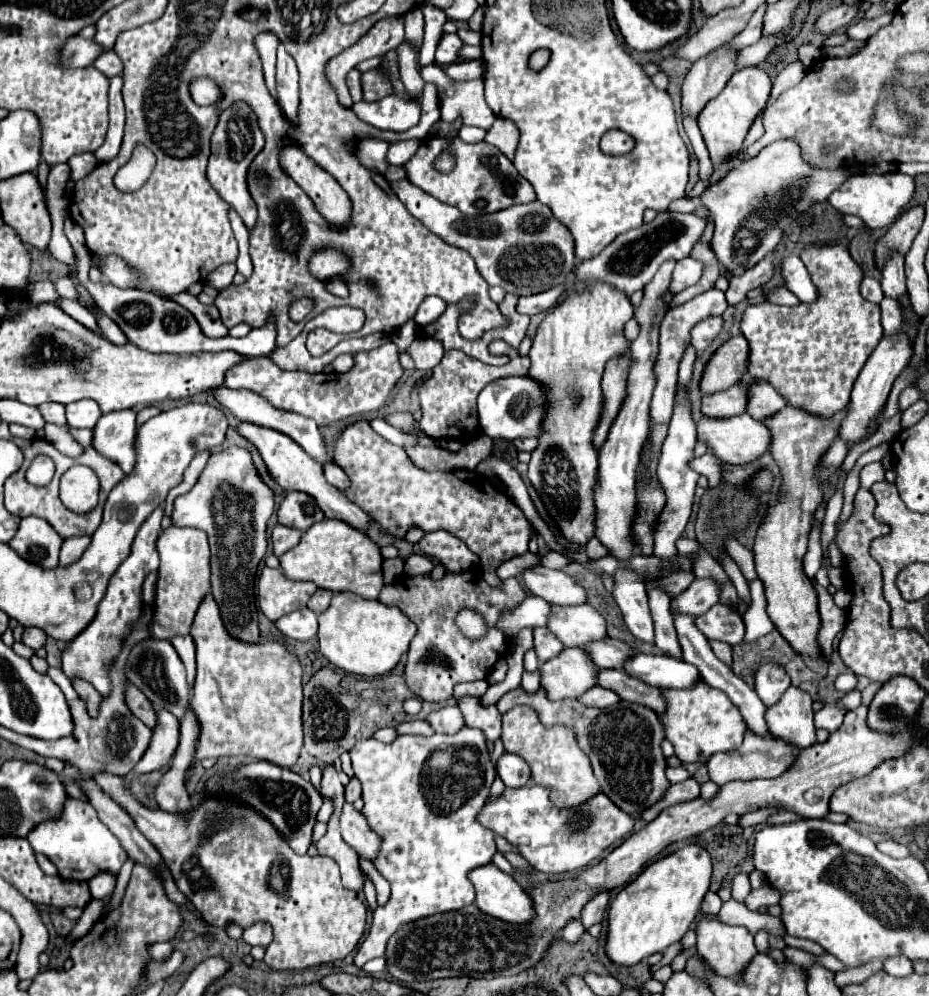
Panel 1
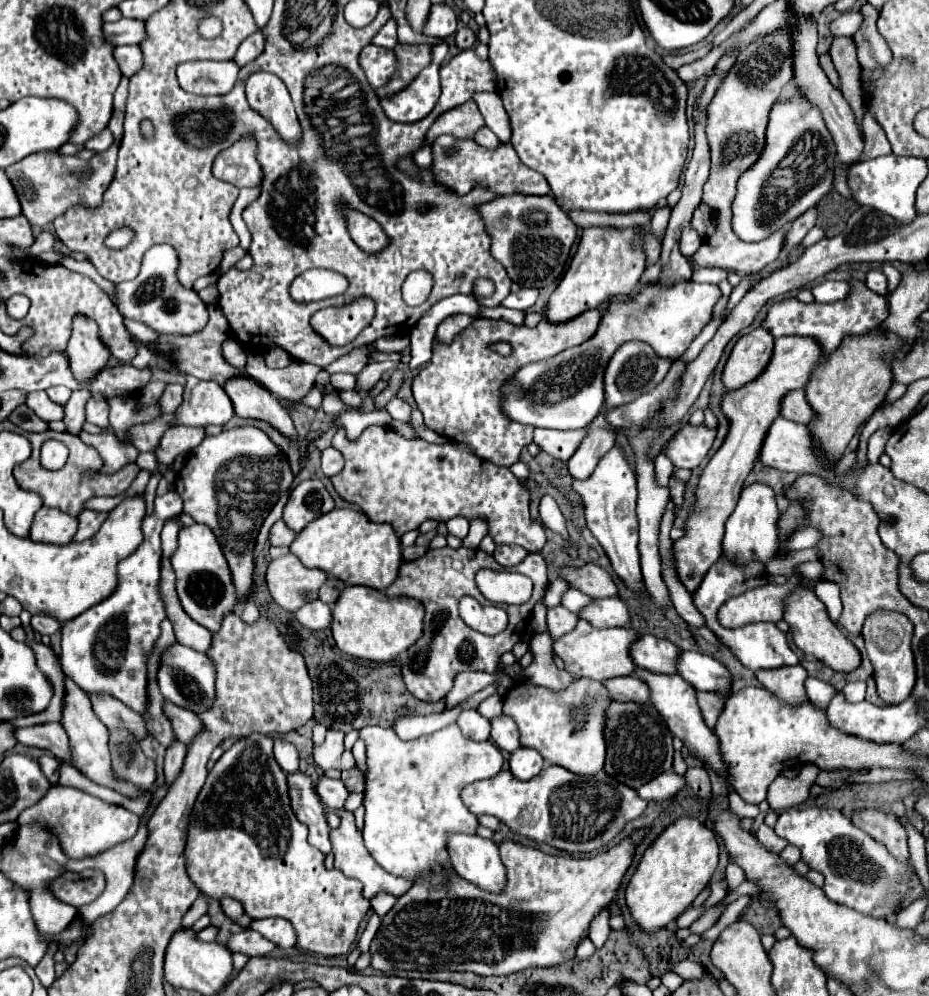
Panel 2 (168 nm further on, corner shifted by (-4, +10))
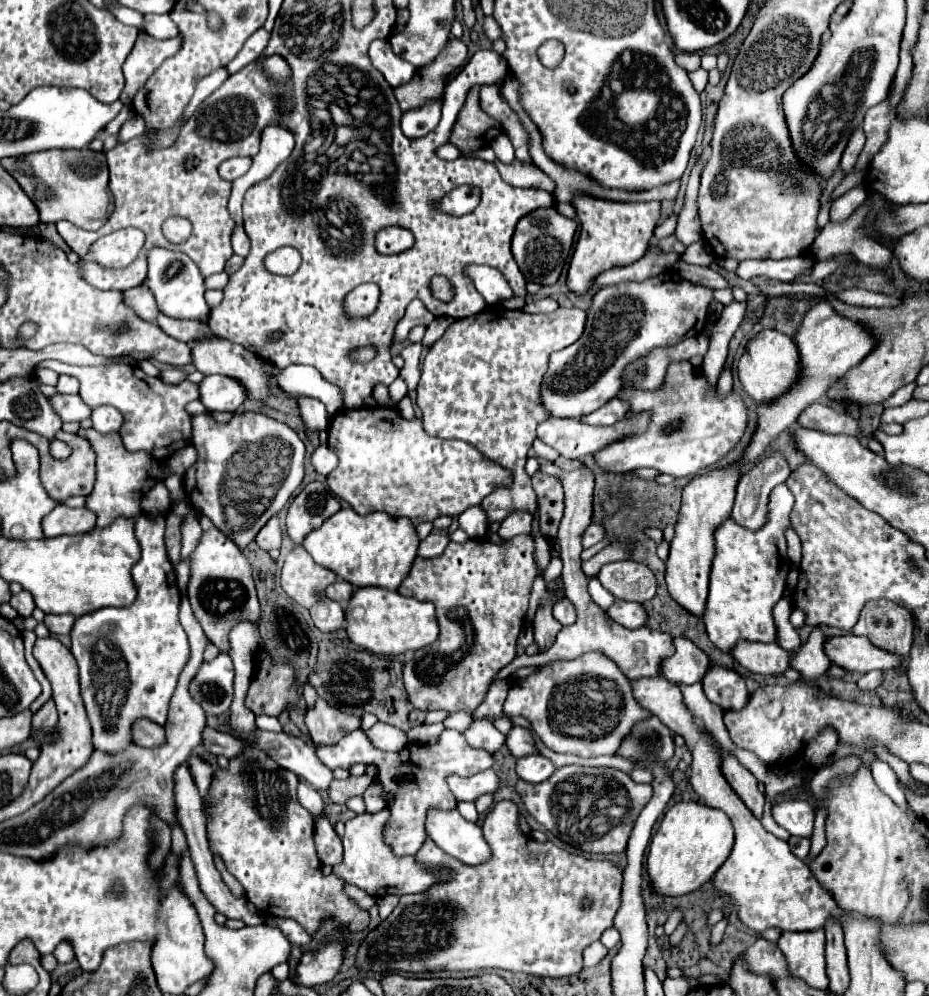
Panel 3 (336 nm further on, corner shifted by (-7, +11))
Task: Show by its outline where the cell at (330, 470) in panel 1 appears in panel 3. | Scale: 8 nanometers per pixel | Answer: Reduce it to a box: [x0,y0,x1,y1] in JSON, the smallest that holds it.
[312,446,338,476]

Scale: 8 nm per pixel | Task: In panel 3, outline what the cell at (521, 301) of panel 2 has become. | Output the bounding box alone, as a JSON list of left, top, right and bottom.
[466,266,514,304]

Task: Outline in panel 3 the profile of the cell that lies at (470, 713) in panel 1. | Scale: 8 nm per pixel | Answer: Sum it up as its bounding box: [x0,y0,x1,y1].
[506,726,538,758]

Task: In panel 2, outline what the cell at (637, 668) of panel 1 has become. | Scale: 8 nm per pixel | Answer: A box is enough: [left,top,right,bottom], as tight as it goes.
[677,651,733,697]

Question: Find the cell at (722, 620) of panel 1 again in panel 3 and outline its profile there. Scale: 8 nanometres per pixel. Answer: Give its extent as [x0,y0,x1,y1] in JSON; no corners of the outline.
[704,484,794,654]

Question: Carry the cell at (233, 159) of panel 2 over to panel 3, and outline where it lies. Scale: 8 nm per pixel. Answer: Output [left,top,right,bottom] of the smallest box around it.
[218,158,252,182]

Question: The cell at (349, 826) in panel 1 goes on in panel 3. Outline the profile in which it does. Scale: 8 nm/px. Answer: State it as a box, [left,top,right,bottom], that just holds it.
[256,732,334,792]

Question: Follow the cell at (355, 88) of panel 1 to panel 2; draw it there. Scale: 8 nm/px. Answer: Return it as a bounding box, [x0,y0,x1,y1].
[359,45,397,89]

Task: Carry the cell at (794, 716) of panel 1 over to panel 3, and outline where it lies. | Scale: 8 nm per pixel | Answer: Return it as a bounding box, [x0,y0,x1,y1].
[732,642,792,674]

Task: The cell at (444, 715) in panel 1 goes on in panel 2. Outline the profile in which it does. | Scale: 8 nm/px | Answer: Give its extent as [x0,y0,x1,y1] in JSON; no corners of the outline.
[457,709,491,741]

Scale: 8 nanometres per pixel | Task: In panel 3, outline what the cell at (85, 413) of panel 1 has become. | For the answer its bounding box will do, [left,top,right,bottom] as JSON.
[92,406,122,434]

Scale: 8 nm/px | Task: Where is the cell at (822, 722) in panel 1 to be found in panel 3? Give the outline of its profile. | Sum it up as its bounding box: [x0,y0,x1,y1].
[858,672,882,690]

